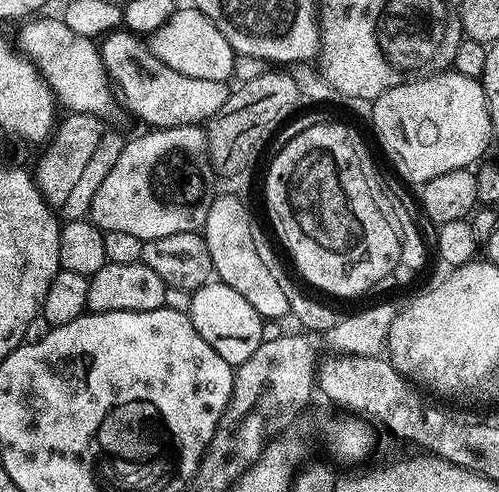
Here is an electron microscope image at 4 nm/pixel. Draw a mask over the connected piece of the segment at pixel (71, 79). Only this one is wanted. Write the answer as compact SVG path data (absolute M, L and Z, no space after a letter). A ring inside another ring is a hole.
M29 18L20 31L19 50L24 59L35 67L40 78L48 84L61 108L69 107L69 112L81 115L108 117L116 99L108 88L110 74L104 67L99 46L93 40L74 33L74 29L70 29L63 18L40 18Z

